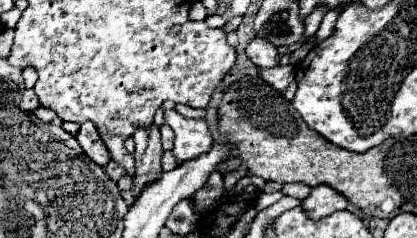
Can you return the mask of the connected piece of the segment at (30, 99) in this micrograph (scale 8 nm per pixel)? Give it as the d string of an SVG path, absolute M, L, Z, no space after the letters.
M25 90L23 100L21 100L19 108L21 108L21 110L25 110L25 112L33 112L37 106L39 106L39 100L37 100L35 92L33 92L33 90Z

